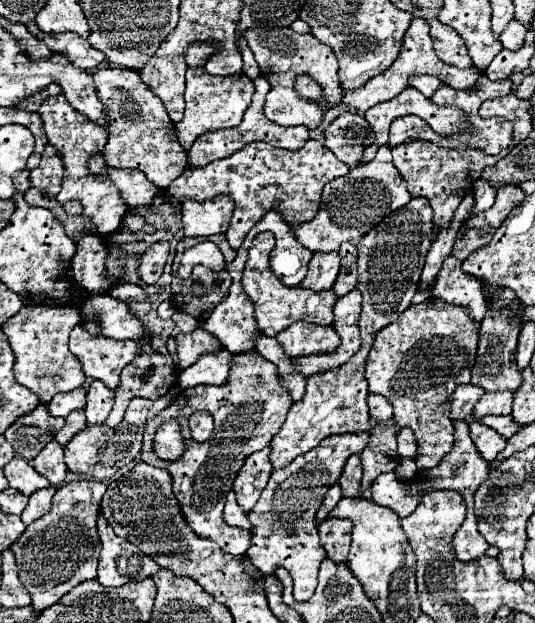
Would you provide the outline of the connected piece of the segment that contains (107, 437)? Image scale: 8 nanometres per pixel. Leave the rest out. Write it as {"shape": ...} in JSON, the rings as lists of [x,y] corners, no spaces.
{"shape":[[[168,392],[166,396],[162,396],[158,400],[132,398],[130,400],[130,406],[128,406],[128,410],[124,414],[124,420],[116,428],[110,428],[106,424],[86,426],[78,434],[74,434],[74,438],[64,446],[66,466],[72,472],[92,476],[94,480],[112,478],[120,468],[124,468],[126,464],[130,464],[130,462],[134,462],[138,458],[140,446],[142,446],[142,434],[144,434],[146,420],[152,418],[152,416],[156,416],[158,412],[162,412],[166,406],[170,406],[172,400],[174,400],[174,396],[176,396],[176,392]]]}

